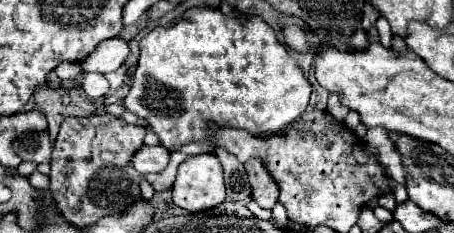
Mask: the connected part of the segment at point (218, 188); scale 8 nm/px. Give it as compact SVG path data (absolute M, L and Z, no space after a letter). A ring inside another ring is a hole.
M213 153L187 157L173 183L173 203L189 213L217 207L225 201L223 169Z

